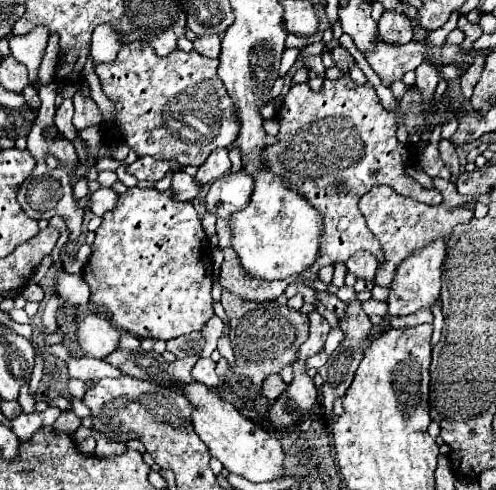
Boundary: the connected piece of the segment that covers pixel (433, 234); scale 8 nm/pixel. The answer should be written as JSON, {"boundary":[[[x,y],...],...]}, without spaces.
{"boundary":[[[376,186],[370,192],[366,192],[360,202],[360,212],[366,218],[366,224],[370,230],[374,230],[378,242],[384,248],[386,254],[386,262],[382,268],[377,268],[375,275],[375,285],[388,286],[394,280],[396,268],[406,260],[406,256],[414,254],[414,250],[428,246],[430,242],[434,242],[436,238],[444,238],[448,240],[450,234],[454,232],[456,226],[470,222],[470,218],[474,216],[472,210],[468,208],[448,208],[444,204],[438,206],[428,206],[428,204],[420,204],[412,198],[406,198],[398,192],[394,192],[390,186]]]}

